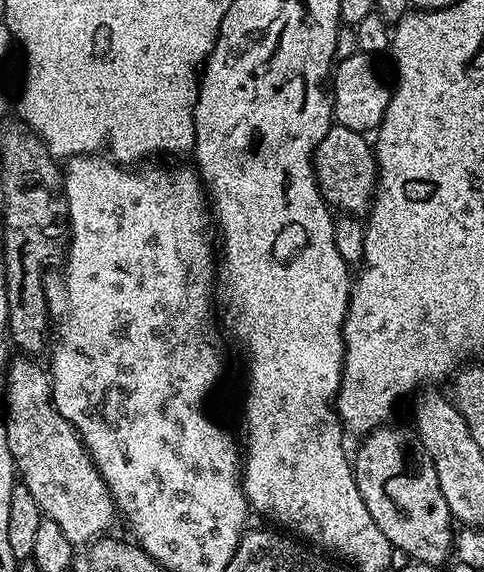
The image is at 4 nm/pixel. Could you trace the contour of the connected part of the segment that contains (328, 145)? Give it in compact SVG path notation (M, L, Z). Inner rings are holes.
M333 124L326 131L322 143L318 143L314 164L316 186L333 210L344 215L360 215L371 206L376 192L378 170L373 142L365 134Z

